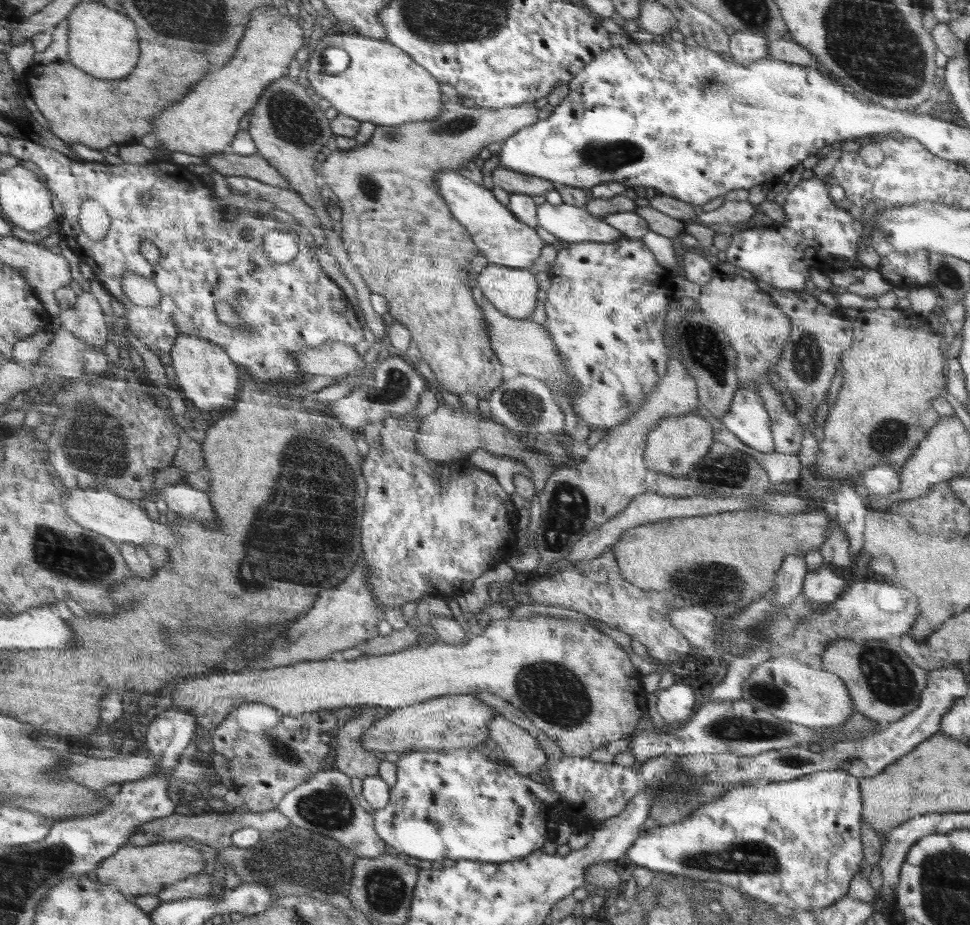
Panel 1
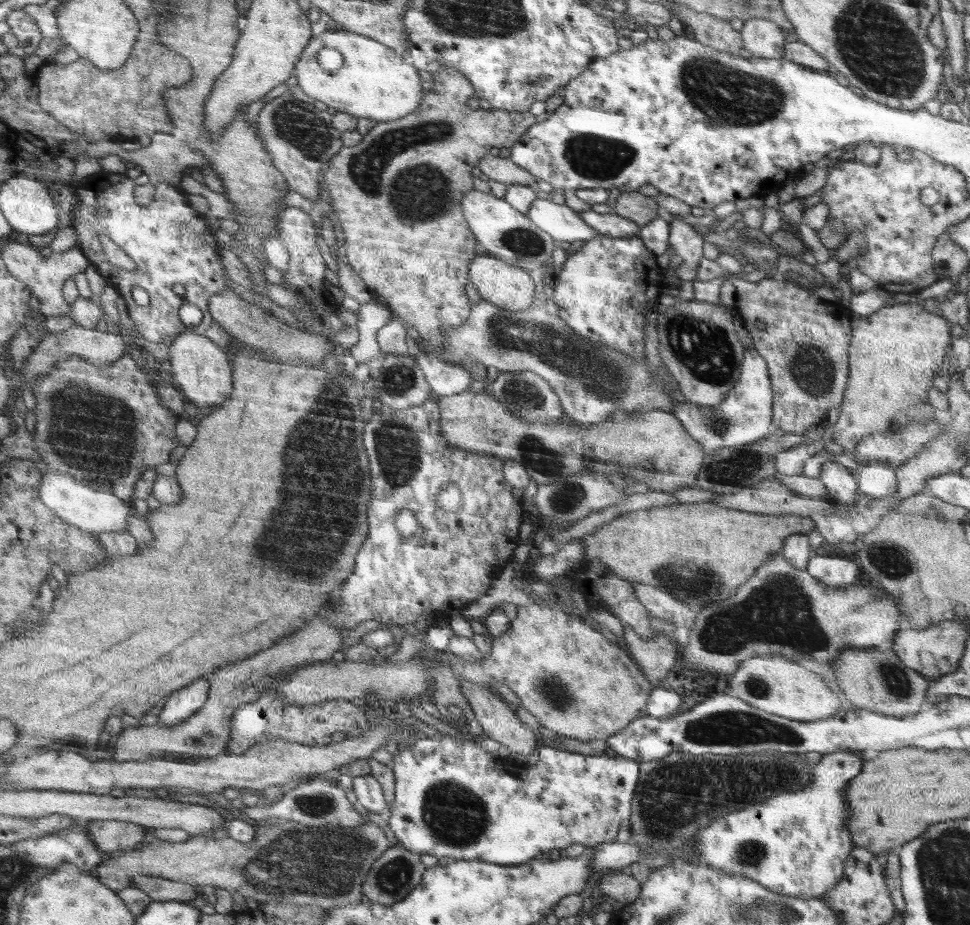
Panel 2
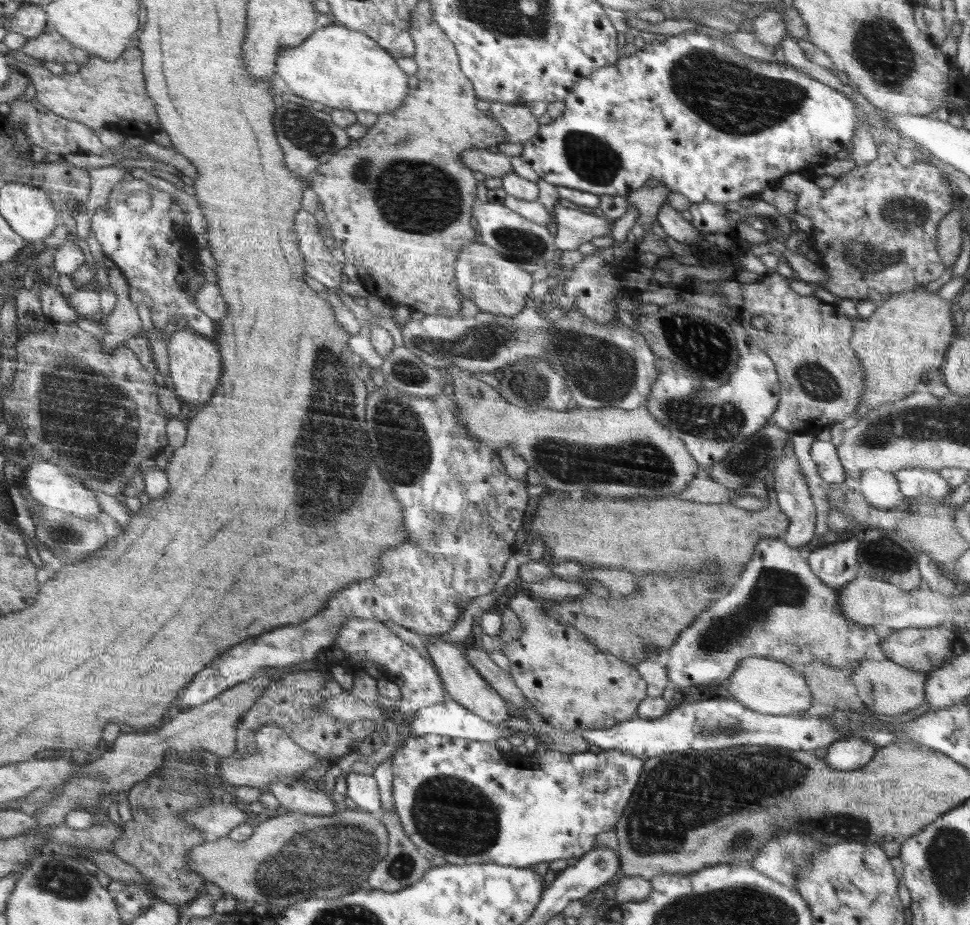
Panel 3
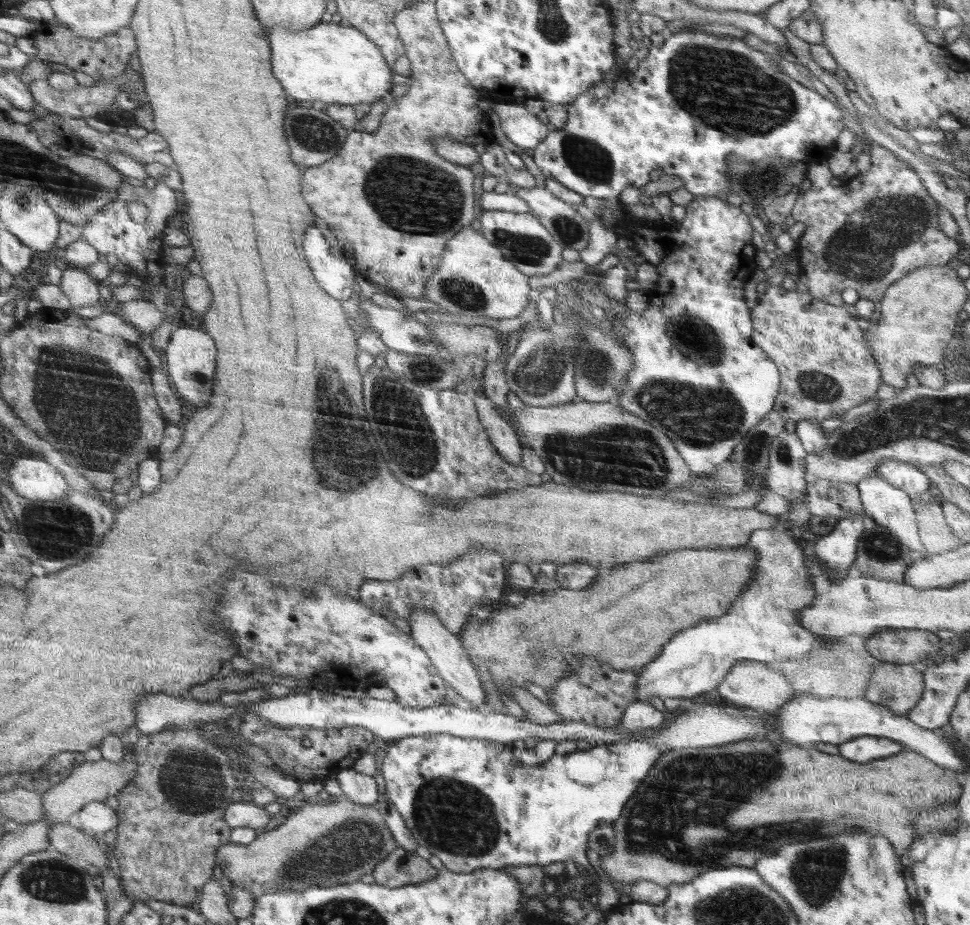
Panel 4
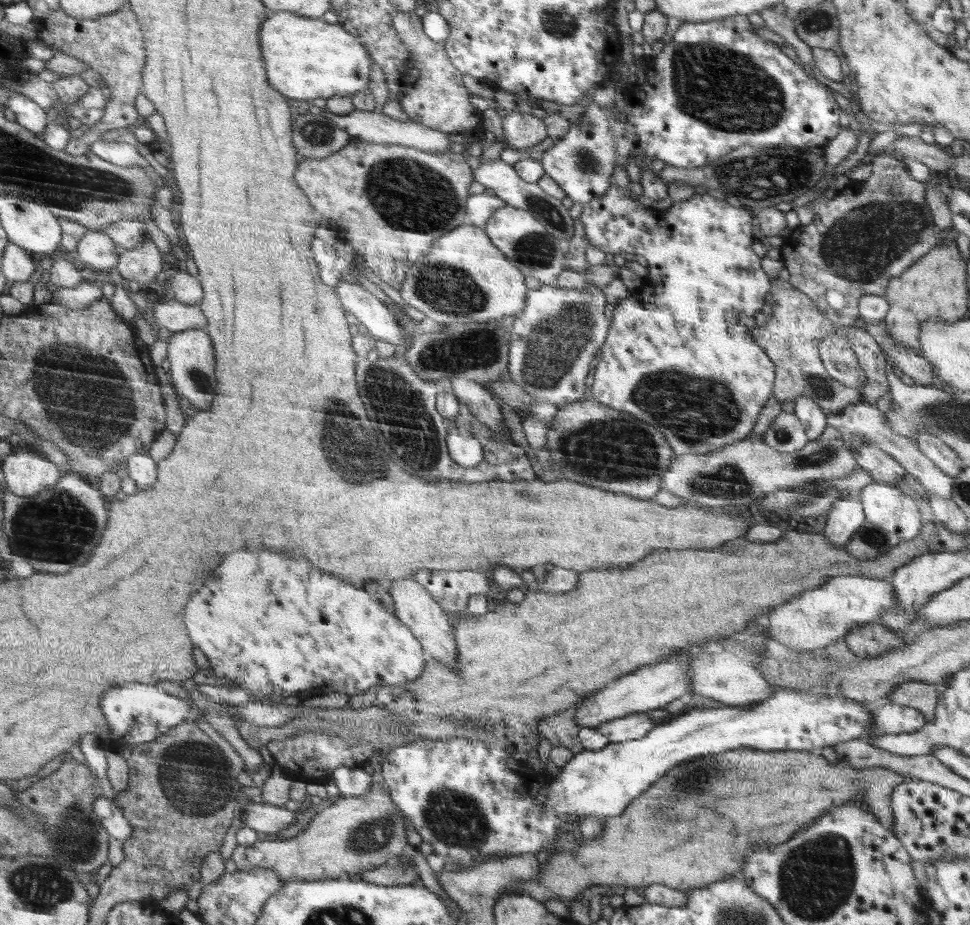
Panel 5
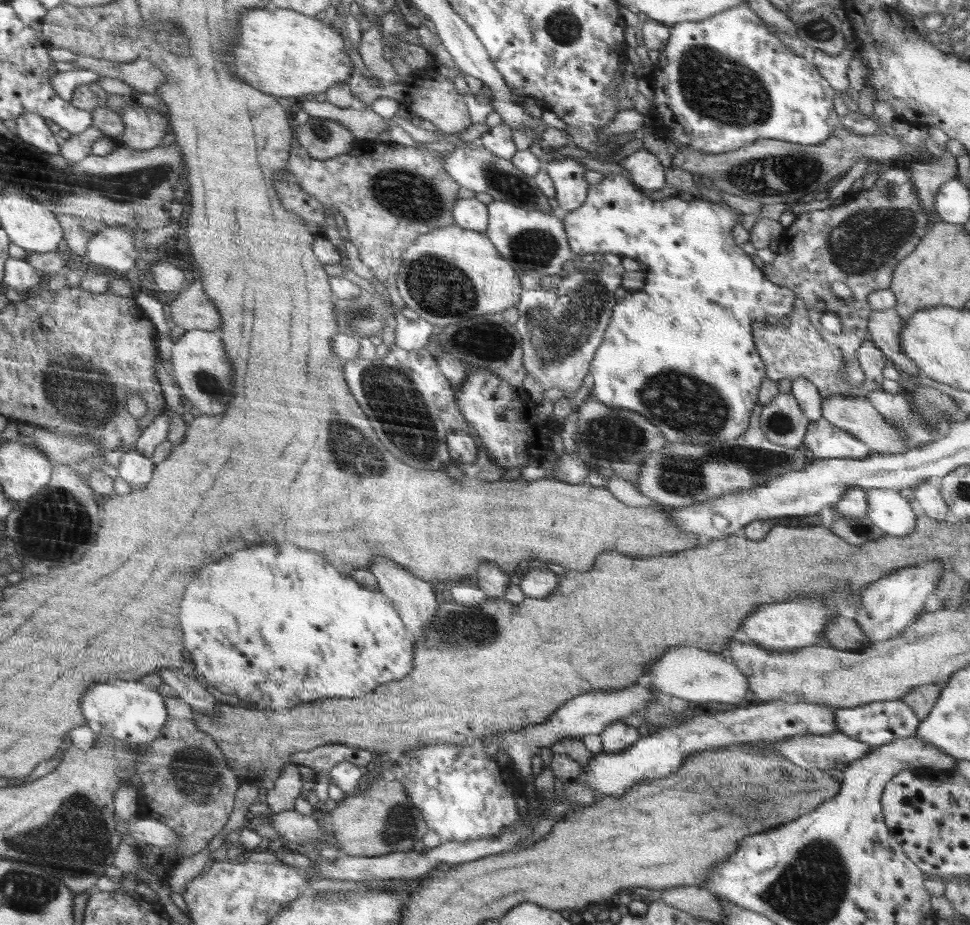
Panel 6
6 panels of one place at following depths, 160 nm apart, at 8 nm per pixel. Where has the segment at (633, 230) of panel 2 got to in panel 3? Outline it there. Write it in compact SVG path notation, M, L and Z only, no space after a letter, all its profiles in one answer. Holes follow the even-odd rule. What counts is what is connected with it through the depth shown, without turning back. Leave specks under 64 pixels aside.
M555 204L556 246L562 251L575 251L584 243L598 236L612 236L615 220L594 213L584 213L576 208Z

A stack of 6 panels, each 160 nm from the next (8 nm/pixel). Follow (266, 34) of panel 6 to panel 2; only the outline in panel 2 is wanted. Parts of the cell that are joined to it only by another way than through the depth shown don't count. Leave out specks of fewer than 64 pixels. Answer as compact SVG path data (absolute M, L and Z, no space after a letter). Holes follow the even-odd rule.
M332 26L319 36L314 36L314 39L310 40L310 45L305 48L305 55L303 52L301 59L297 60L294 76L296 76L296 82L298 82L297 87L300 87L304 94L336 109L337 112L341 111L382 122L402 119L406 115L412 115L422 106L425 99L422 99L422 86L420 86L420 76L418 76L416 65L412 66L412 63L404 62L402 56L398 56L392 48L381 44L380 41L373 40L368 36L358 35L338 26L332 28ZM323 48L335 48L342 54L343 63L340 68L335 71L327 71L320 66L317 54Z

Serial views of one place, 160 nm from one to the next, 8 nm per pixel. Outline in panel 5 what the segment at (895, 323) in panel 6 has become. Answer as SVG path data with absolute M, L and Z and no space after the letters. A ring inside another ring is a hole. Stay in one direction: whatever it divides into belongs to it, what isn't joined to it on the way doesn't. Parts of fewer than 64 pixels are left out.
M882 323L863 325L864 329L881 346L883 352L892 358L894 366L900 368L906 376L912 377L920 385L930 385L934 382L933 366L911 348L905 349L892 337L889 337Z

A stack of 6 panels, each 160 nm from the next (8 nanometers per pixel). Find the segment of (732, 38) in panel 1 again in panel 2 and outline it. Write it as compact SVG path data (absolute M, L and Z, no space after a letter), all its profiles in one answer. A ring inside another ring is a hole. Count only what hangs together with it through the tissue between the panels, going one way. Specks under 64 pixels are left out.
M752 19L744 23L740 38L744 49L758 58L780 59L784 54L784 34L774 22L766 19Z

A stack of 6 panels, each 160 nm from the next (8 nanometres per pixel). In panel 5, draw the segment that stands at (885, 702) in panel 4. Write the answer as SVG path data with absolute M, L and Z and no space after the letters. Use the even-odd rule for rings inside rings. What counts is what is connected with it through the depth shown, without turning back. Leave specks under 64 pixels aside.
M907 680L899 684L883 702L918 709L925 715L926 720L934 720L935 706L938 704L937 698L939 695L939 688L933 683Z

